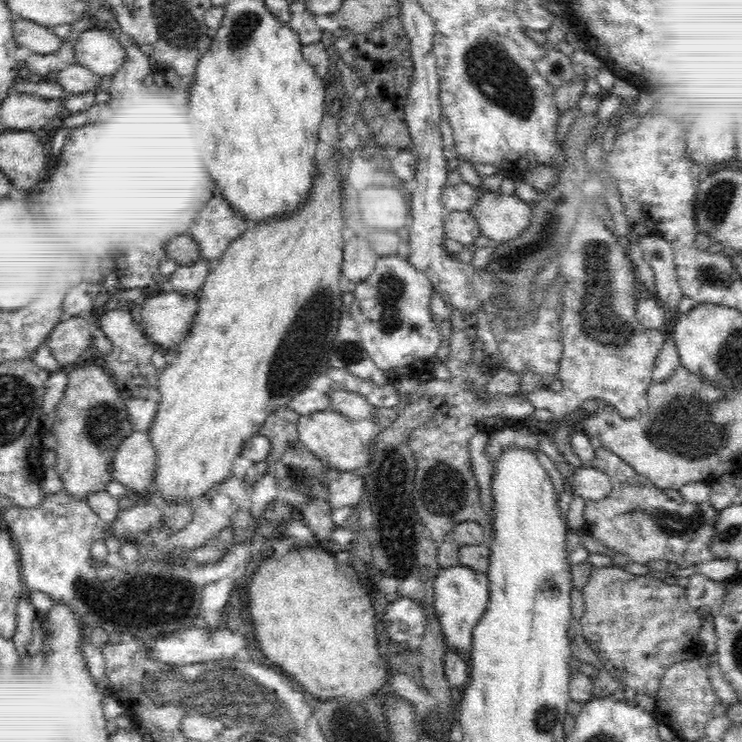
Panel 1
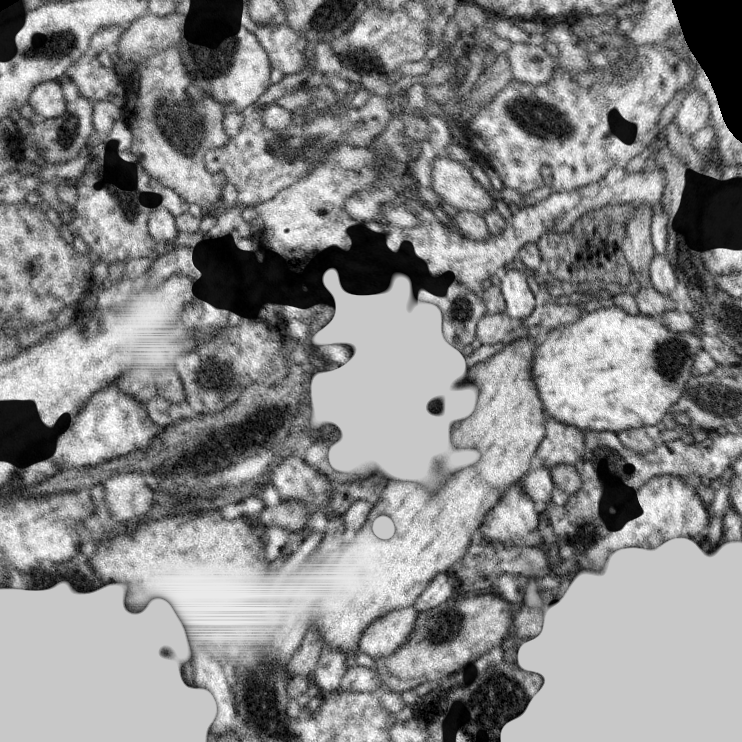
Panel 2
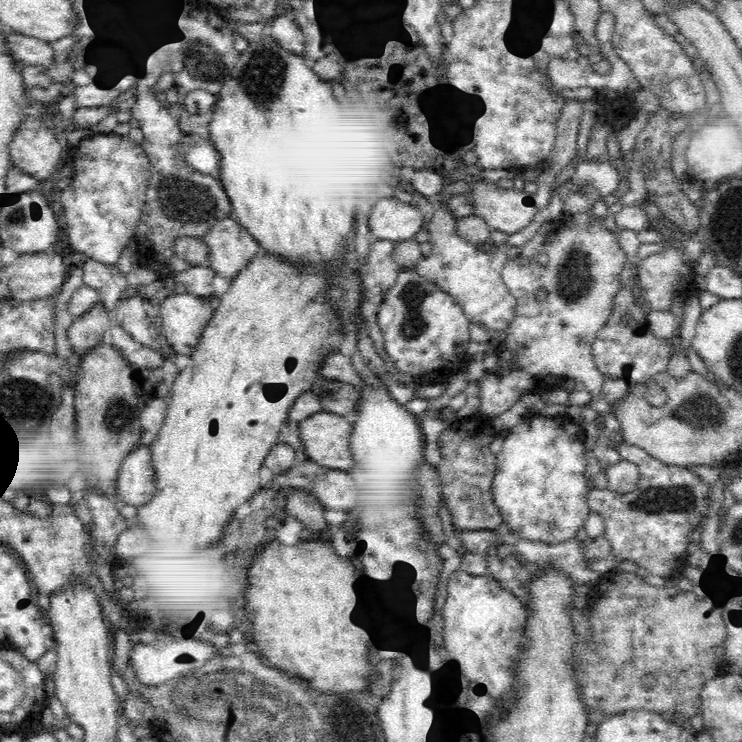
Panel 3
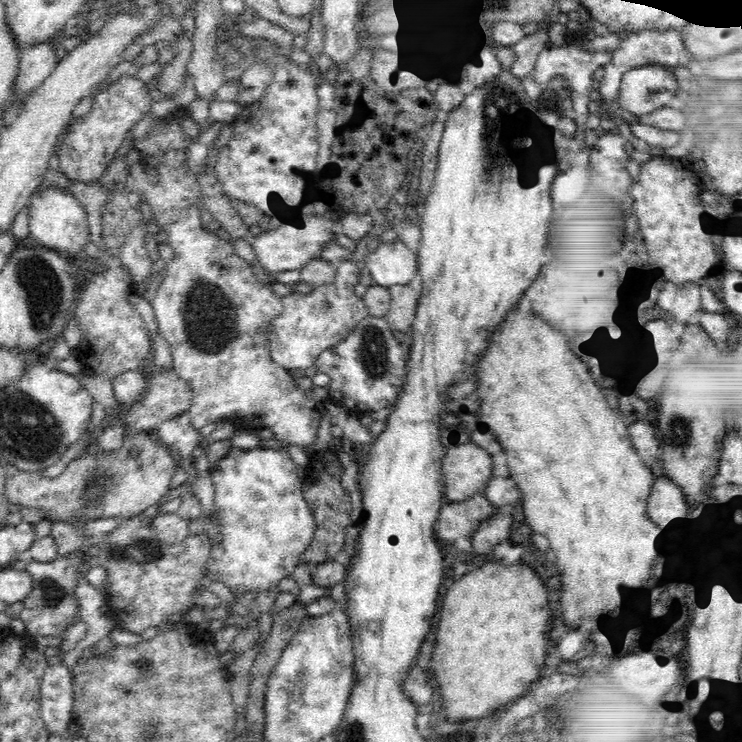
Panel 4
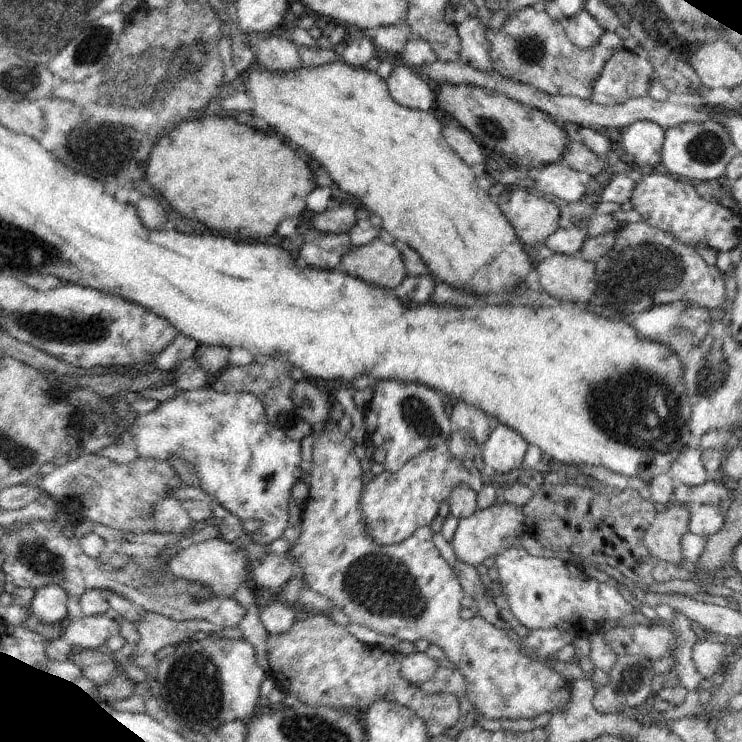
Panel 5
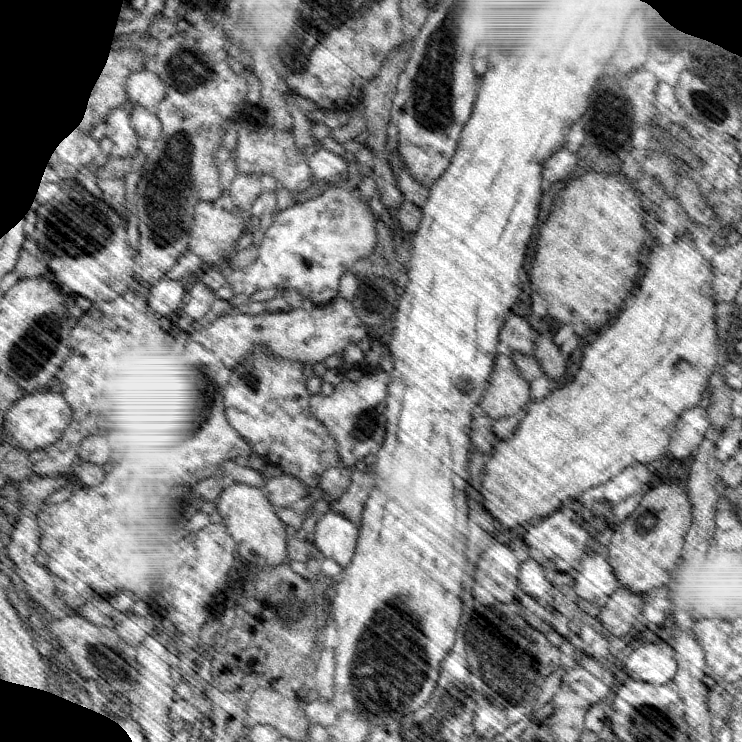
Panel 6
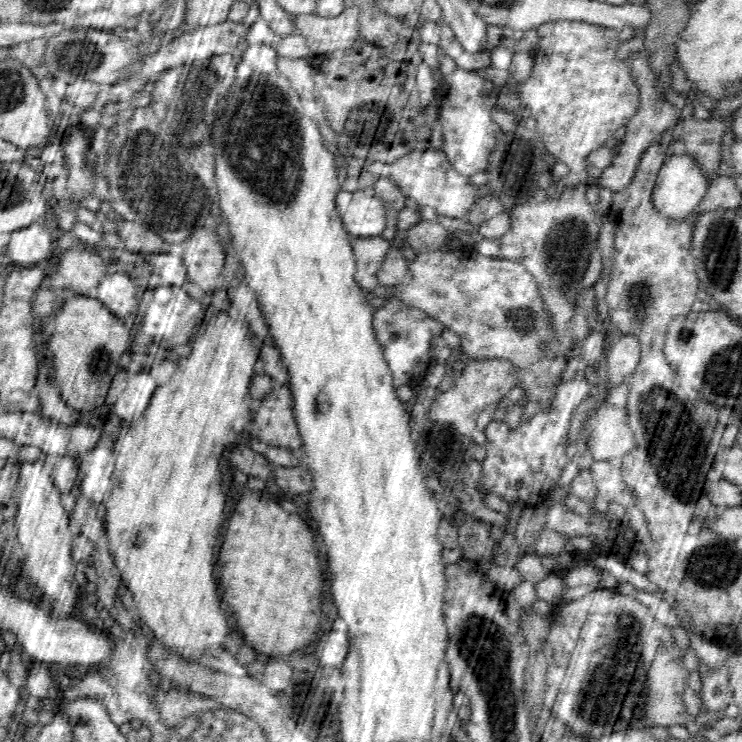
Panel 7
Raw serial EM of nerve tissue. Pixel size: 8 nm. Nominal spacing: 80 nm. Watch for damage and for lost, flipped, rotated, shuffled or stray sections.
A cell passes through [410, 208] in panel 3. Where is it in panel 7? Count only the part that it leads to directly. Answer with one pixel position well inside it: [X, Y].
[362, 213]

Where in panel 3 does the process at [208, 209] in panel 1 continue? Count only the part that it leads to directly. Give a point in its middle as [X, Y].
[231, 247]

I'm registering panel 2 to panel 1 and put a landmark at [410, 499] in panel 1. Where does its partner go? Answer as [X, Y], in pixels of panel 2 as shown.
[231, 418]

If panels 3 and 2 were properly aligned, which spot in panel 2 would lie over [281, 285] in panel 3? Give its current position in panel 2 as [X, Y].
[508, 419]

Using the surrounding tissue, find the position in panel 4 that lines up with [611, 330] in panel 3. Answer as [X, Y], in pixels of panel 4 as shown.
[176, 378]

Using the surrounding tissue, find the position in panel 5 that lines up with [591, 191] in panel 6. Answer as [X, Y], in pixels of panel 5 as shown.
[178, 172]

